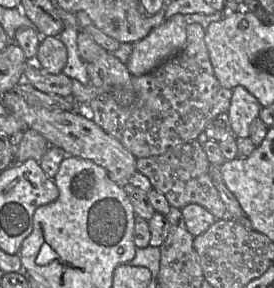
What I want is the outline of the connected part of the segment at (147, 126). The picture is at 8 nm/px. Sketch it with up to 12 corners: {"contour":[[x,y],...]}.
{"contour":[[205,29],[132,76],[119,105],[72,79],[72,99],[137,159],[198,139],[227,113]]}

